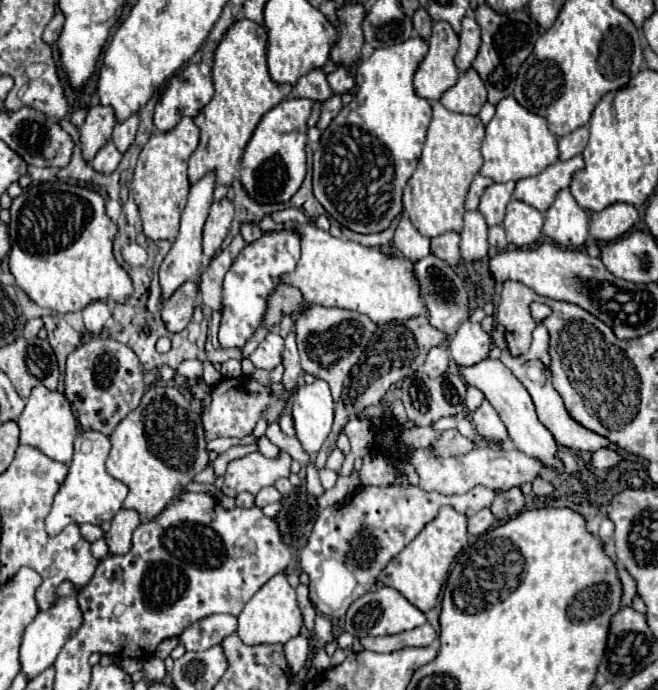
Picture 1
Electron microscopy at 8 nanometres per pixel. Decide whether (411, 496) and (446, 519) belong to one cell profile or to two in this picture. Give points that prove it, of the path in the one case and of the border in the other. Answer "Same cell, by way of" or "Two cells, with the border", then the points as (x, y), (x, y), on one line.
Two cells, with the border (399, 554), (421, 533), (429, 521), (435, 519), (441, 507), (451, 506), (455, 511), (463, 513), (468, 518)

